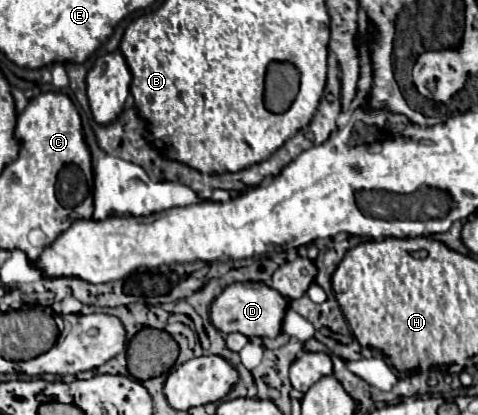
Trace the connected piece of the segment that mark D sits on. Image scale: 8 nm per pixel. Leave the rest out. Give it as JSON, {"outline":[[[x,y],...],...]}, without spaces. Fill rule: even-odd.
{"outline":[[[234,282],[224,288],[224,292],[210,304],[210,320],[216,330],[222,334],[240,332],[248,338],[252,336],[268,336],[276,338],[280,334],[282,318],[286,312],[286,298],[282,298],[274,288],[262,284],[262,282]]]}

